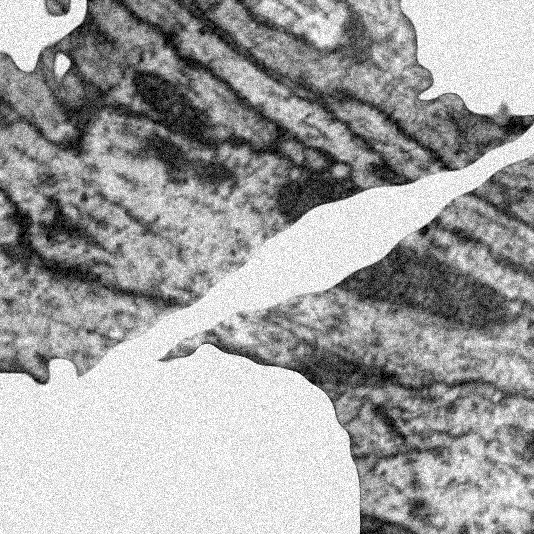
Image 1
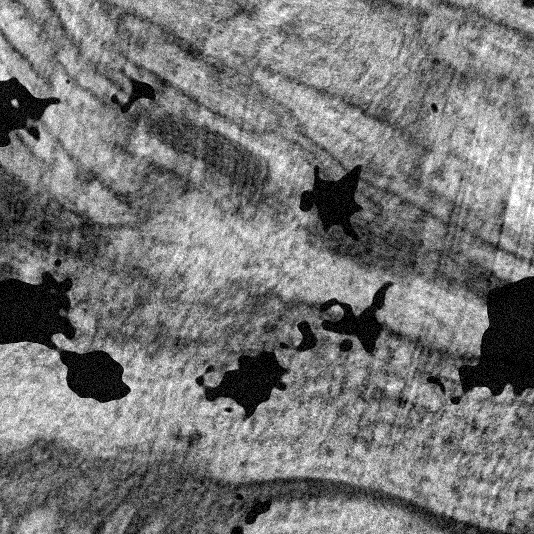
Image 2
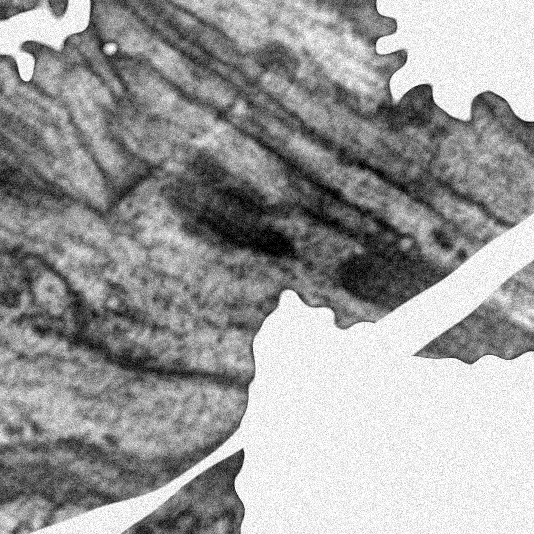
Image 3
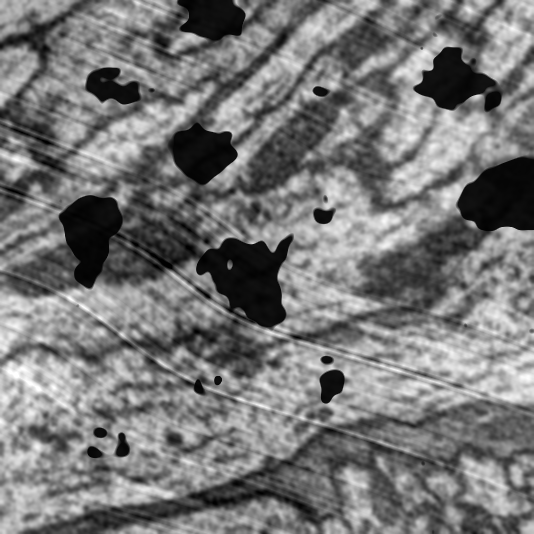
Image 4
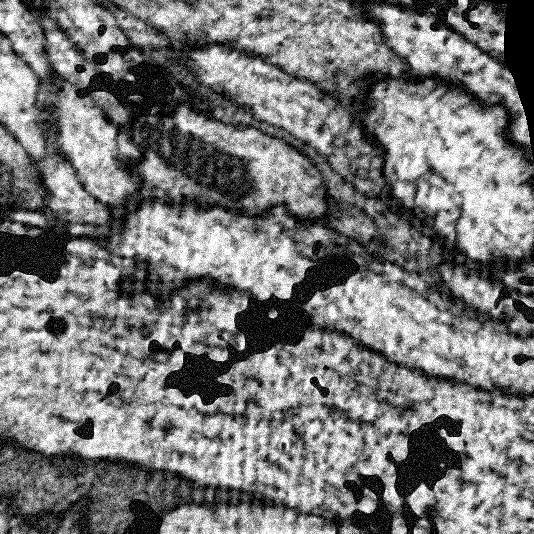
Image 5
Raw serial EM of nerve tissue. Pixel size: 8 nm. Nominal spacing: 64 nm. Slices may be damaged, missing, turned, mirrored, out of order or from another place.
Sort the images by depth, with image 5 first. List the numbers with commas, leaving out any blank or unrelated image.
5, 2, 4, 1, 3

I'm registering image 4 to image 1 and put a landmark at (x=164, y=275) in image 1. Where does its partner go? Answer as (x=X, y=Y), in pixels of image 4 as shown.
(x=301, y=316)

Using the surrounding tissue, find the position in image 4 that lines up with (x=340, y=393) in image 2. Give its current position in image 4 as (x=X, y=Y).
(x=190, y=410)

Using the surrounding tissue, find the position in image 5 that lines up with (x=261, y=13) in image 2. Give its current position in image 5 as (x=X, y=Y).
(x=243, y=3)

